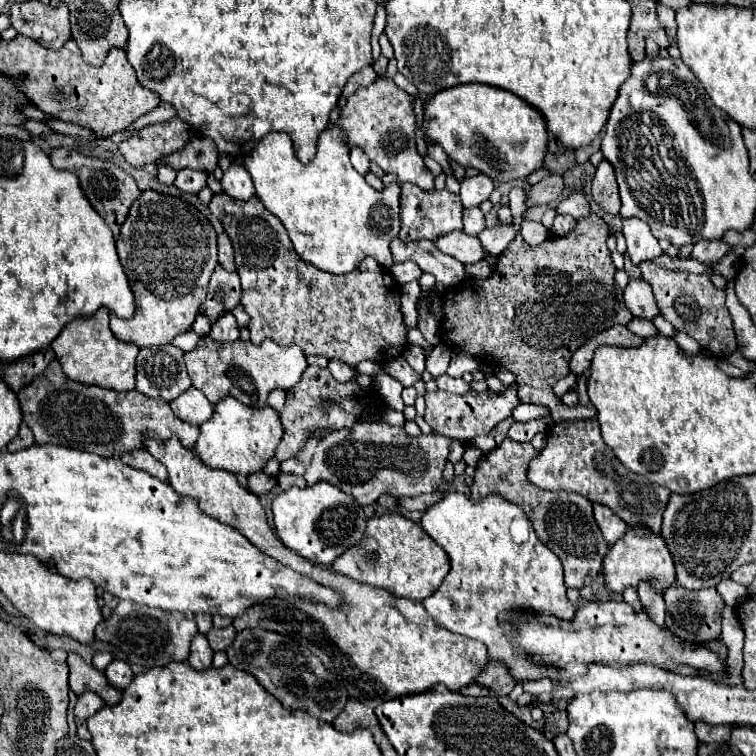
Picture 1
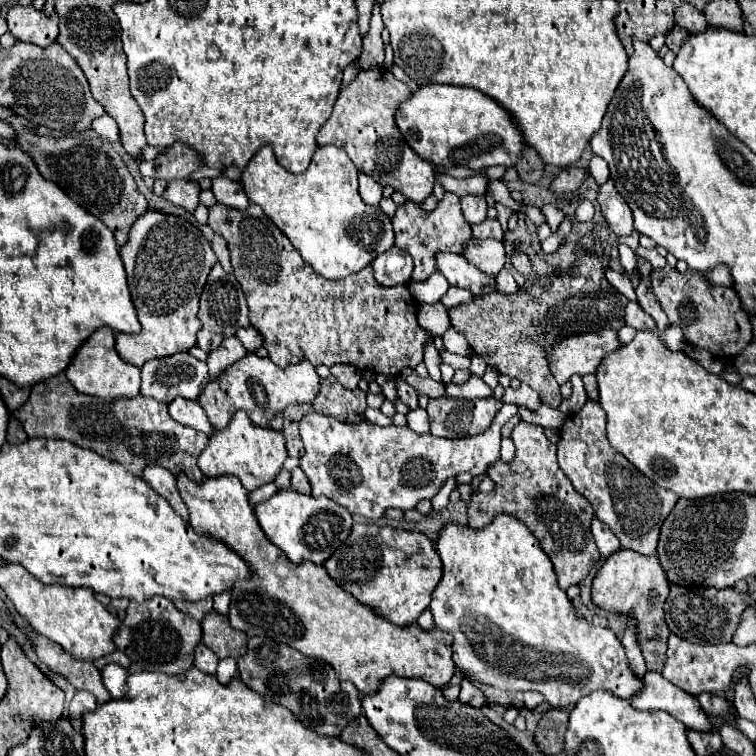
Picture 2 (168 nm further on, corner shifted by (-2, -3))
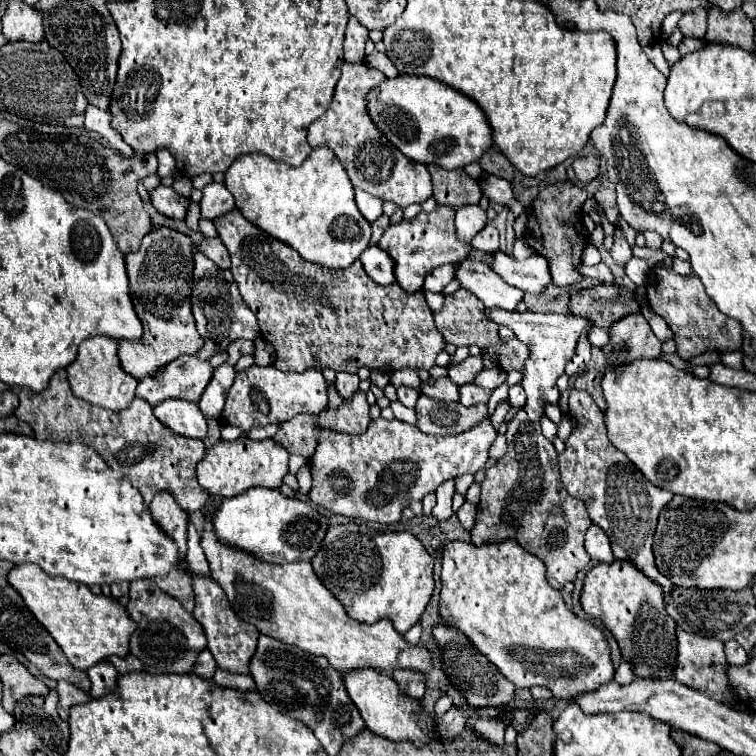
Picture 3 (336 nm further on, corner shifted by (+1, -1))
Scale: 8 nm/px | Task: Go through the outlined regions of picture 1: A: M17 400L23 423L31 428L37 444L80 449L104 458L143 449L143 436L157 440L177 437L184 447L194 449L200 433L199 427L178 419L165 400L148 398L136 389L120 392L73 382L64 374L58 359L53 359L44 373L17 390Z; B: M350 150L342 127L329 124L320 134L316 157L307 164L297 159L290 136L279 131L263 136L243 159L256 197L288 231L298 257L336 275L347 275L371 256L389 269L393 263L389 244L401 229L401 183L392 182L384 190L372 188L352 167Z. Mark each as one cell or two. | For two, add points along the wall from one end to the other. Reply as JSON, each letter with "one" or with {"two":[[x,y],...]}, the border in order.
{"A":"one","B":"one"}

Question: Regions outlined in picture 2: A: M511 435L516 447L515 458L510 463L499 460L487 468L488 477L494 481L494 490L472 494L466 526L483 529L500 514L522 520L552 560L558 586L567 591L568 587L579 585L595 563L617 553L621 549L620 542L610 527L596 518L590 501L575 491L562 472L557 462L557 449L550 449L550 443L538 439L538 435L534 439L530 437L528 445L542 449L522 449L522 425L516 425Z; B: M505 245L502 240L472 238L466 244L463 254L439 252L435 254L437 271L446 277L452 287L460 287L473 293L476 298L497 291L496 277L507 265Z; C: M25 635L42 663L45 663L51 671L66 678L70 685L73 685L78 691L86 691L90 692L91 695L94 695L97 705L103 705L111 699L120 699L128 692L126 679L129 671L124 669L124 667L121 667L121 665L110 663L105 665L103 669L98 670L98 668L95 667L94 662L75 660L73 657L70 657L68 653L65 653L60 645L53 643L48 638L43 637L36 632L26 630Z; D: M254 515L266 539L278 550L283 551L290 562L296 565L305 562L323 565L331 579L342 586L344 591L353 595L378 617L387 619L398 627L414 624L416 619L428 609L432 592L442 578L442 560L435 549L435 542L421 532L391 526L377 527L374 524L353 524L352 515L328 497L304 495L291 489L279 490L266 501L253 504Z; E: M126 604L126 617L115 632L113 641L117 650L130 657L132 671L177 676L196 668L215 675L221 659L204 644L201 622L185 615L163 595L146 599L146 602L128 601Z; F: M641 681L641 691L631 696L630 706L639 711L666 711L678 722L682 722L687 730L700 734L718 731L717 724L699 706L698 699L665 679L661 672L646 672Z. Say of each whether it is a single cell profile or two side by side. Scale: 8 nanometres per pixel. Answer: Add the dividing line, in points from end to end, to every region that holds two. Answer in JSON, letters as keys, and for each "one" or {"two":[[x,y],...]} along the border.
{"A":{"two":[[594,515],[591,520],[590,531],[601,559]]},"B":{"two":[[463,254],[469,262],[495,278]]},"C":{"two":[[100,670],[101,683],[111,698]]},"D":{"two":[[353,524],[348,537],[323,564]]},"E":{"two":[[202,642],[194,648],[194,667]]},"F":"one"}

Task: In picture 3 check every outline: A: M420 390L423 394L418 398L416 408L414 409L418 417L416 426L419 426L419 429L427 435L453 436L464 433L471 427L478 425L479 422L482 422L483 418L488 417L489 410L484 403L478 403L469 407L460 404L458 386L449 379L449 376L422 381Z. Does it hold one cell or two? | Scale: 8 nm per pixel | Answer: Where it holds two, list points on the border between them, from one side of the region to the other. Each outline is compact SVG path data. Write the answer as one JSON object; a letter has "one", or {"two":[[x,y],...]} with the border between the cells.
{"A":{"two":[[423,394],[438,400],[456,400],[458,402]]}}

